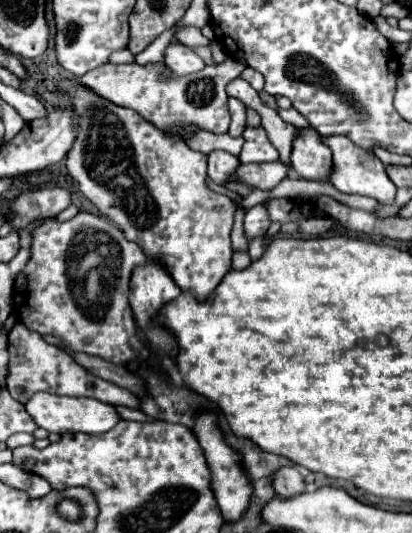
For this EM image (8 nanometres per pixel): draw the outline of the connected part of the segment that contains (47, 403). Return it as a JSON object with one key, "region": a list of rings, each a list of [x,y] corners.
{"region":[[[37,393],[37,397],[31,397],[25,403],[29,415],[35,419],[35,423],[49,433],[87,433],[87,435],[101,435],[111,431],[119,421],[119,413],[113,405],[101,403],[97,399],[81,399],[81,397],[57,397],[51,393]]]}

